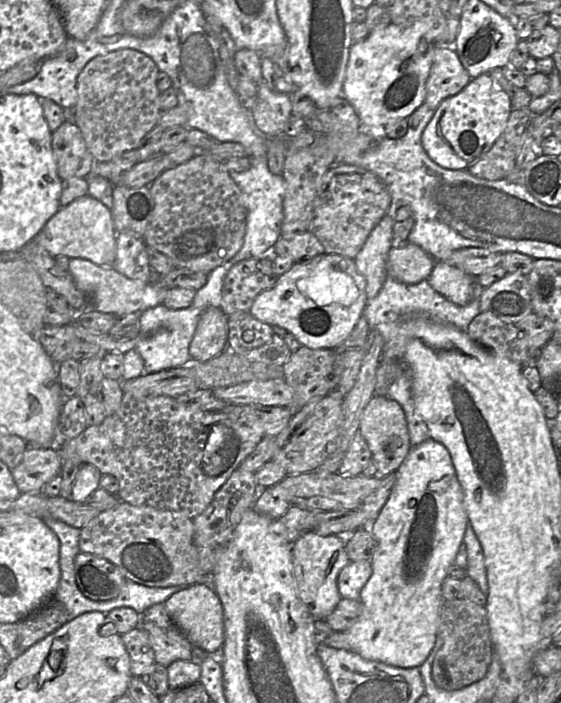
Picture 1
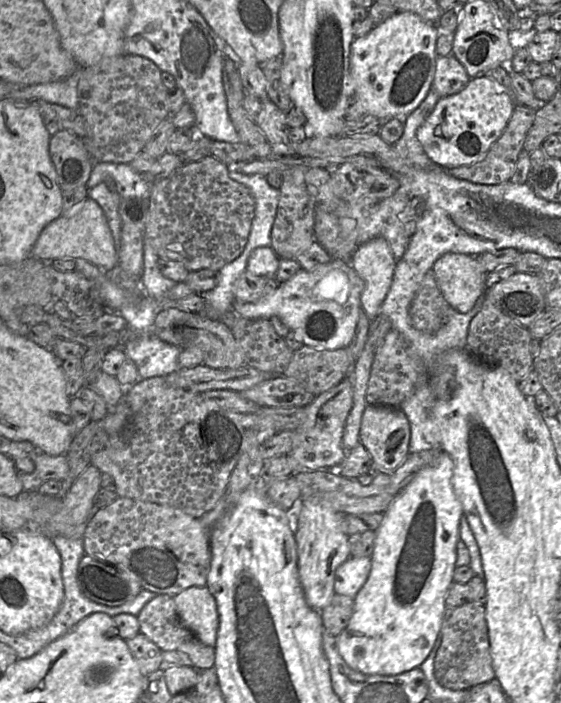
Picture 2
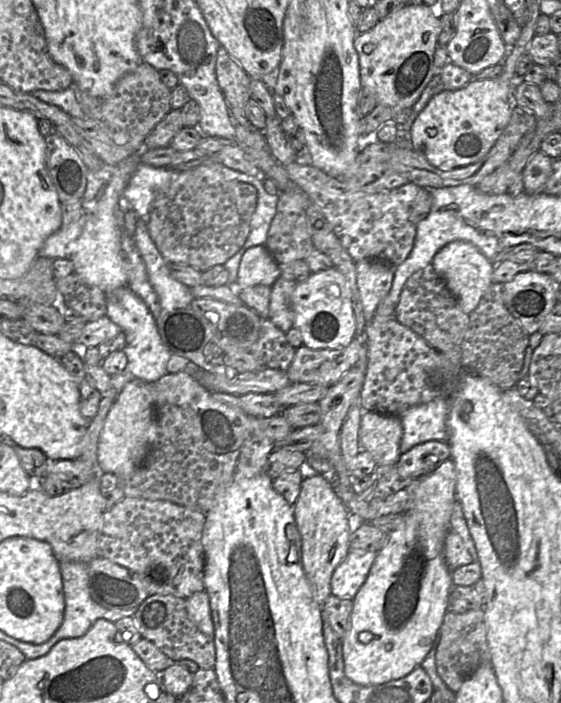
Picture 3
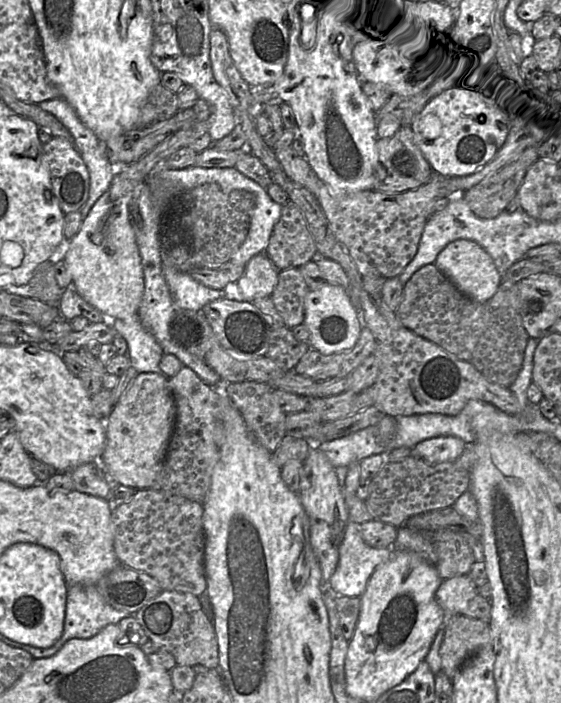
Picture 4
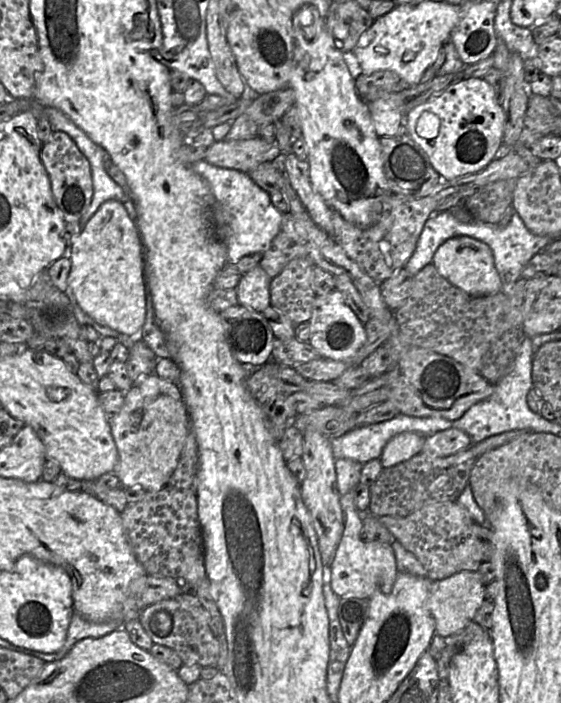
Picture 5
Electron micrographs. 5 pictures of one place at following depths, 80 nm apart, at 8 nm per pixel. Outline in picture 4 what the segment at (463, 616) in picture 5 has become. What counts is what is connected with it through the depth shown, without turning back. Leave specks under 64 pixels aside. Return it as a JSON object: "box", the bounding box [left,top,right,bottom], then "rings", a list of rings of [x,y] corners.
{"box":[436,575,478,617],"rings":[[[459,575],[441,582],[436,591],[436,600],[447,617],[463,615],[469,602],[478,594],[477,586],[468,575]]]}

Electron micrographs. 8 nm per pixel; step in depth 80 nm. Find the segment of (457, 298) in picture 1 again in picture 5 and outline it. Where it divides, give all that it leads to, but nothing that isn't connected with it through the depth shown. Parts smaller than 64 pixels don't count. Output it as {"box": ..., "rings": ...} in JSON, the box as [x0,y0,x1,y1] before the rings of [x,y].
{"box":[432,236,501,296],"rings":[[[470,236],[447,239],[436,250],[432,264],[439,274],[451,284],[473,296],[485,296],[501,291],[501,278],[495,267],[491,248]]]}

